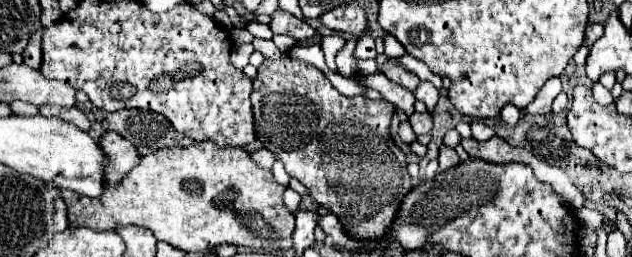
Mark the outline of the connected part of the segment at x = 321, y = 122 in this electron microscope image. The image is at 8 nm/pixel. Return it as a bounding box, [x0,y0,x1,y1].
[251,59,413,239]

